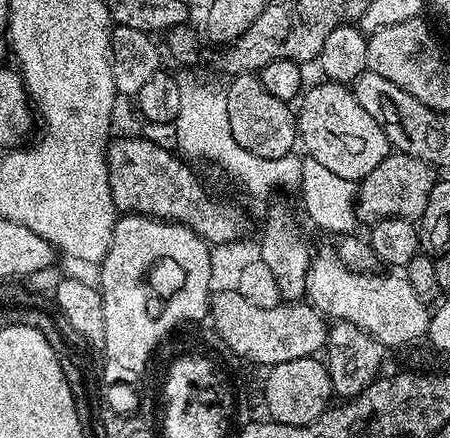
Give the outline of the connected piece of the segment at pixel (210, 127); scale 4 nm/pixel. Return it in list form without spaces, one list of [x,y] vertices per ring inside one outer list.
[[[198,76],[191,83],[179,83],[179,110],[175,116],[173,128],[175,128],[175,141],[179,144],[178,152],[184,158],[204,157],[205,160],[220,165],[245,192],[252,193],[255,197],[267,197],[274,189],[293,189],[293,191],[299,189],[302,165],[300,158],[288,155],[281,159],[261,159],[257,155],[245,151],[245,147],[241,147],[241,143],[237,143],[237,139],[233,139],[233,131],[229,131],[229,115],[225,107],[224,94],[220,90],[218,93],[213,86],[206,85]]]

